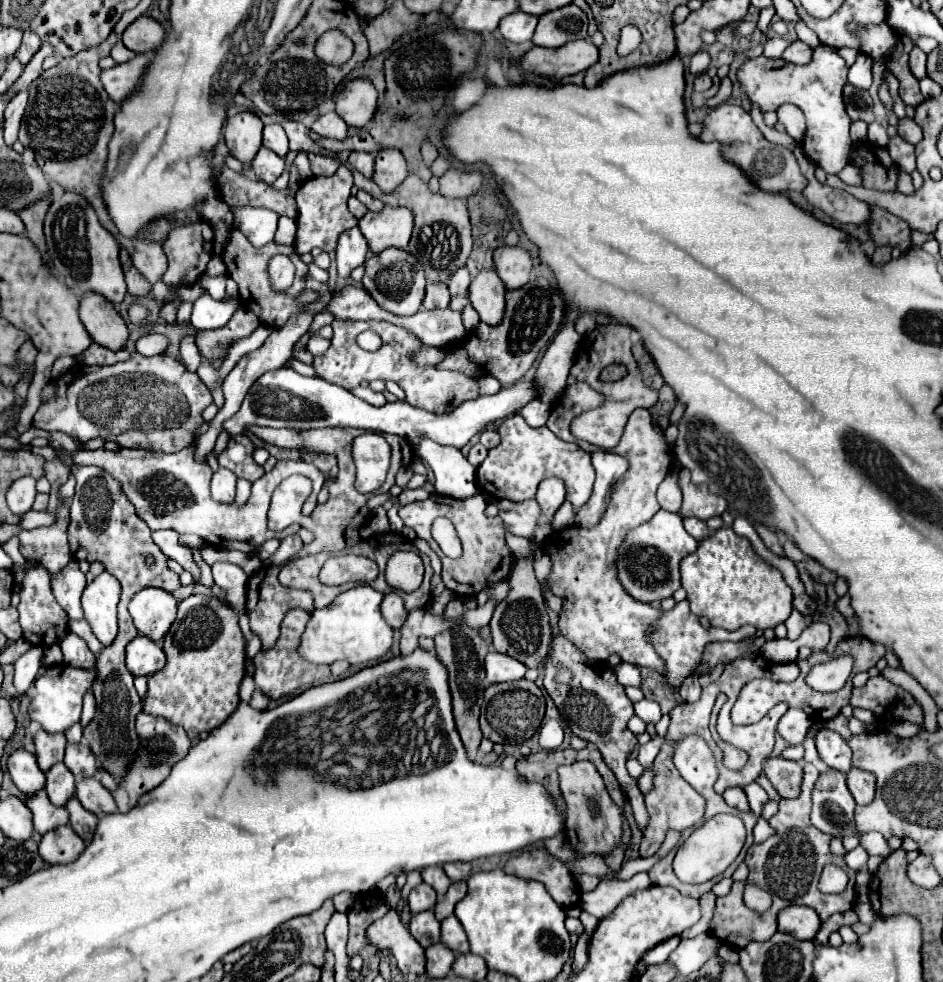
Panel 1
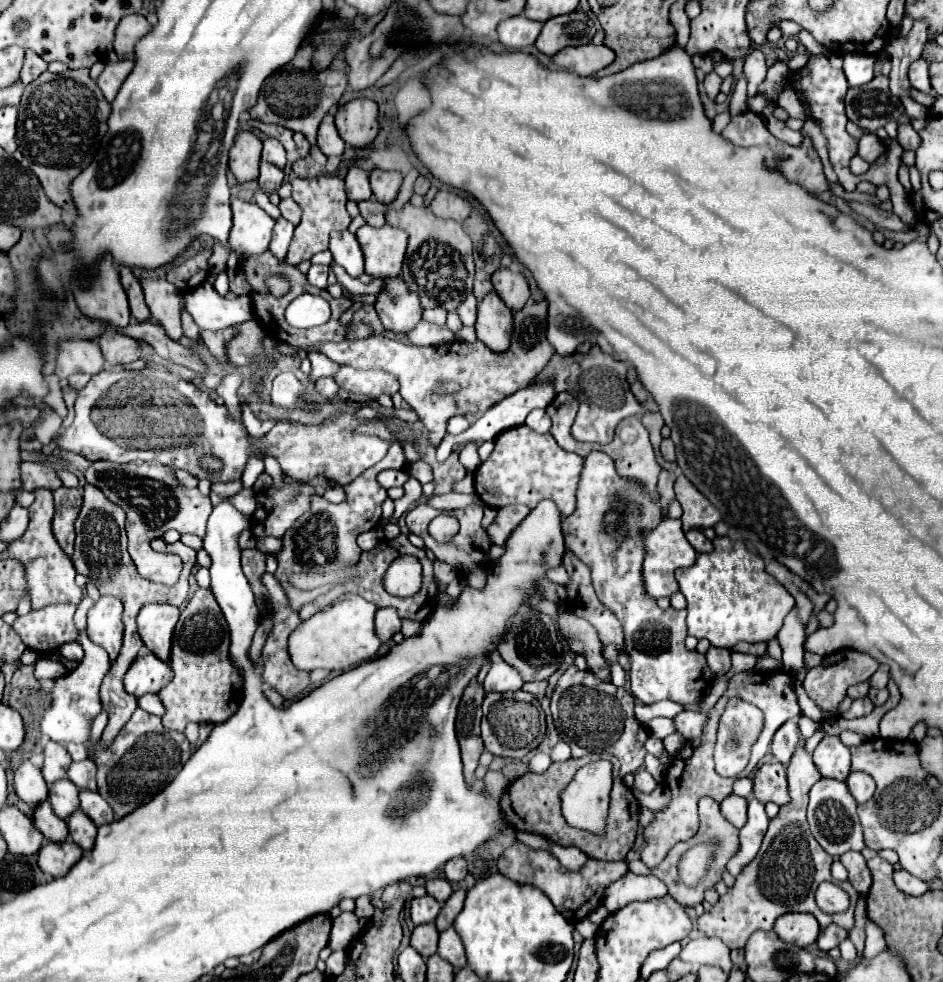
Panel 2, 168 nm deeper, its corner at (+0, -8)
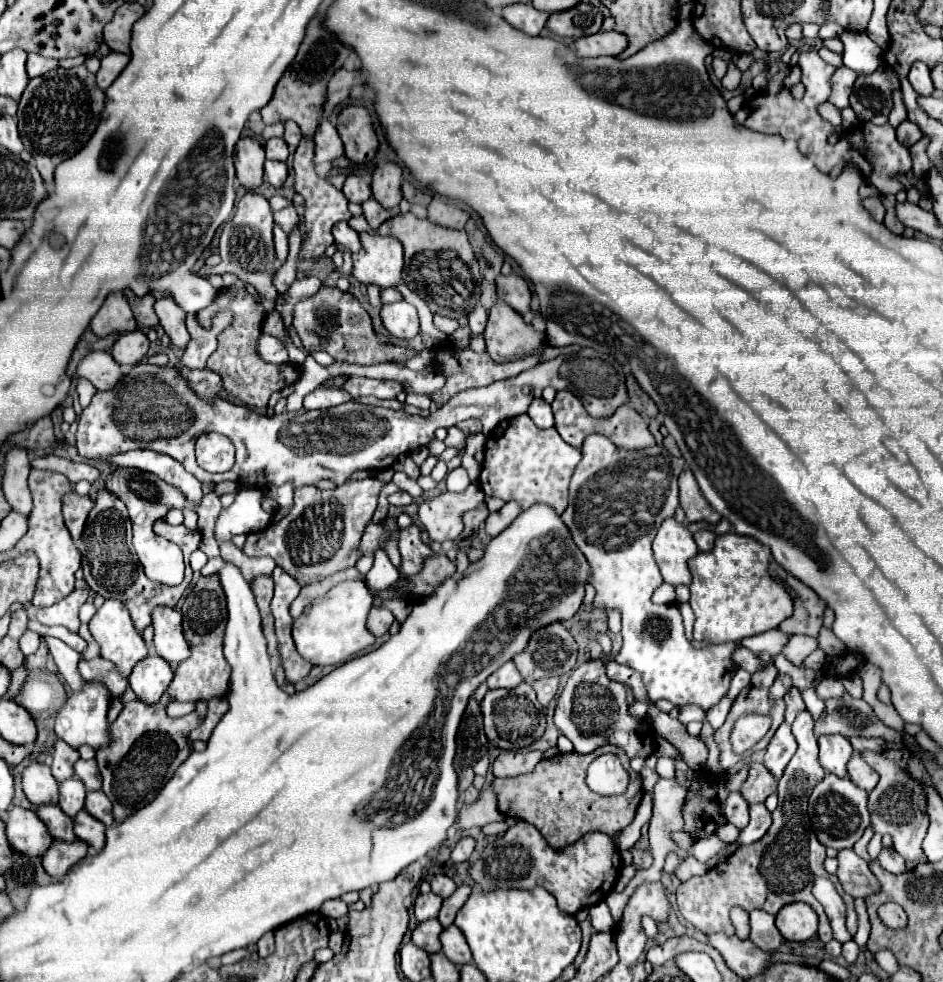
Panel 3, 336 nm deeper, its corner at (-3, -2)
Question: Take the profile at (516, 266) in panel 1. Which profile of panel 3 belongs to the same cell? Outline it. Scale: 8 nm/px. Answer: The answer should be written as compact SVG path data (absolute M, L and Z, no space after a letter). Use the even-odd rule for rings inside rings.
M499 274L495 282L497 282L497 296L499 296L499 300L507 302L519 314L525 314L529 310L531 290L529 290L525 278L521 278L517 274L509 274L509 276Z

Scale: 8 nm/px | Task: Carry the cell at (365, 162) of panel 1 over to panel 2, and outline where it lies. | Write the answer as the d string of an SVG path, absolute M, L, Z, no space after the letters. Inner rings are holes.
M350 168L346 178L344 178L344 182L346 182L346 196L348 196L348 200L364 202L364 200L372 198L368 172L364 172L362 168Z

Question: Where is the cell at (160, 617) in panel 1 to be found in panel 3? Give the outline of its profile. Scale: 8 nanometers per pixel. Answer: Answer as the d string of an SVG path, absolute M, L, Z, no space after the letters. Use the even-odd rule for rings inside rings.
M157 606L151 618L151 624L155 628L155 650L175 668L189 656L189 648L181 628L181 614L169 606Z

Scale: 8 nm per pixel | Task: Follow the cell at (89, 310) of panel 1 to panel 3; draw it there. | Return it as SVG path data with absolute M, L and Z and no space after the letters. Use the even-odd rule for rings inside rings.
M139 330L125 332L115 340L111 348L111 356L121 366L135 366L147 354L147 348L149 348L149 340L143 332Z

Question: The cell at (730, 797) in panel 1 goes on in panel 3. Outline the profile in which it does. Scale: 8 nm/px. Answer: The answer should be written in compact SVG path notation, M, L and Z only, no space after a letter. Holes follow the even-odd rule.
M731 792L723 804L723 814L727 822L735 824L739 830L743 830L749 822L749 804L741 796L741 792Z

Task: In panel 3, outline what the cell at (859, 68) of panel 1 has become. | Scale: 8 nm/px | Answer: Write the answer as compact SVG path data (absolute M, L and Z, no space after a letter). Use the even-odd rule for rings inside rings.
M843 32L839 38L845 44L843 64L855 70L857 74L869 76L883 62L881 48L865 32L863 34Z

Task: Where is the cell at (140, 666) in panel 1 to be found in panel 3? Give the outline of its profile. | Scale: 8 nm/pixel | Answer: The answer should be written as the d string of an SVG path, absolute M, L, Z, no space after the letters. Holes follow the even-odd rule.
M149 654L133 668L129 676L129 686L139 700L153 704L165 694L171 680L173 668L161 656Z

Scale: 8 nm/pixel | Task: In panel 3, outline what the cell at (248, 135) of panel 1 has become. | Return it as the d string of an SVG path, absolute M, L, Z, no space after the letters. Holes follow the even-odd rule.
M249 136L237 142L235 146L237 180L247 190L255 190L263 182L263 162L265 162L265 152L261 142Z

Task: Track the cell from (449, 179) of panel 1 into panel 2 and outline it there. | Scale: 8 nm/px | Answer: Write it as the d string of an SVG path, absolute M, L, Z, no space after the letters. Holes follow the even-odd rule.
M440 190L440 192L434 196L430 208L432 208L432 212L434 212L436 218L454 220L454 222L460 222L460 224L462 224L462 222L468 218L468 214L470 214L470 204L468 204L462 196L454 194L454 192L448 192L448 190Z

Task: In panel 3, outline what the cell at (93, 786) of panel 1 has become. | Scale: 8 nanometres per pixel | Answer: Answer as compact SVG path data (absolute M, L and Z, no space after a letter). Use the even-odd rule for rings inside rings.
M91 790L91 792L87 792L85 810L87 810L91 816L95 816L97 820L101 820L105 826L111 826L111 824L113 824L111 802L109 802L109 798L107 798L101 790Z

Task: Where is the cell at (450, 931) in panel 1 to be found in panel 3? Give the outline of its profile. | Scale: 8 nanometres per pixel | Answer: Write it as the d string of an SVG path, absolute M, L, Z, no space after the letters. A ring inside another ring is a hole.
M455 924L441 932L441 944L443 944L443 954L457 966L471 964L471 950L467 946L465 936Z

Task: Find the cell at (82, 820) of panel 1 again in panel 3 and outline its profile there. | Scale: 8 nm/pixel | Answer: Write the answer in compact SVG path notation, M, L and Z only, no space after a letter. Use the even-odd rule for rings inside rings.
M81 810L73 820L75 820L77 838L87 842L95 850L101 850L103 844L105 844L105 826L97 818L87 814L85 810Z

